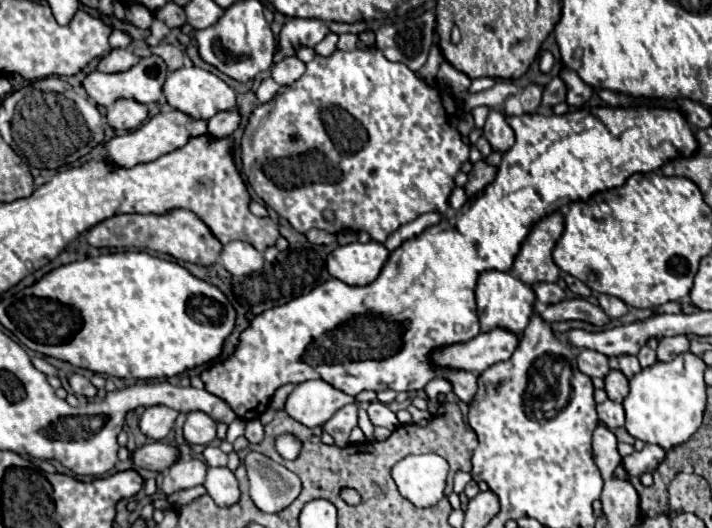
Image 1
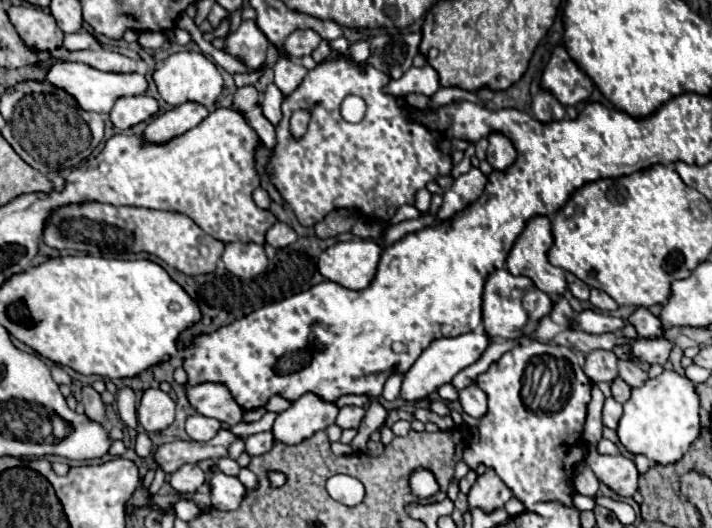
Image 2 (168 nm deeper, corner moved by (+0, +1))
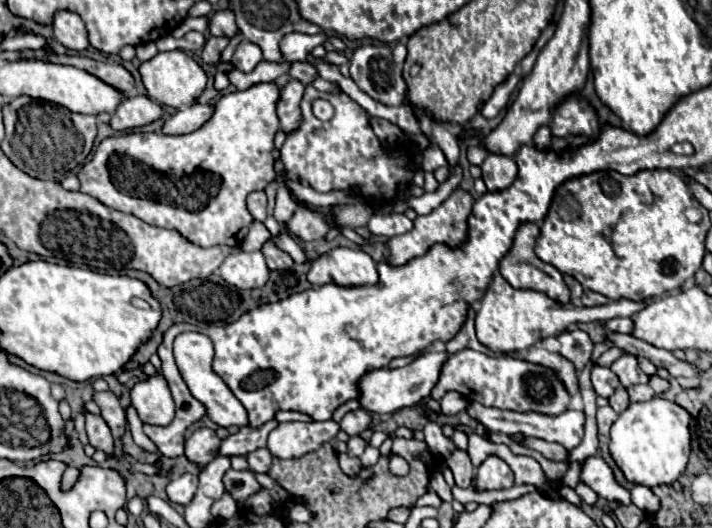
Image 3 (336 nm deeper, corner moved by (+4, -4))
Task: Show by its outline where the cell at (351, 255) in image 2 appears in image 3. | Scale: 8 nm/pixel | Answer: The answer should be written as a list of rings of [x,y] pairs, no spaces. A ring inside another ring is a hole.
[[[333,248],[321,254],[307,272],[311,284],[339,284],[339,286],[369,286],[375,284],[377,264],[361,248]]]

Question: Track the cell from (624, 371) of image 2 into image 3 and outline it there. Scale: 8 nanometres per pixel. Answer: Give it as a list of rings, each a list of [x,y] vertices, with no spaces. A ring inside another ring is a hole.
[[[647,384],[631,386],[631,390],[627,390],[627,392],[629,392],[629,398],[631,398],[633,402],[643,402],[643,400],[651,400],[651,398],[655,398],[655,392],[653,392],[651,386],[647,386]]]

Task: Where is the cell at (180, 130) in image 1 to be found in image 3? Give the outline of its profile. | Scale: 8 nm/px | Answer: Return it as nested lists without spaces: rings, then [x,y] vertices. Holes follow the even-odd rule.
[[[191,104],[179,112],[175,112],[163,126],[165,134],[189,134],[201,128],[213,116],[213,106],[209,104]]]

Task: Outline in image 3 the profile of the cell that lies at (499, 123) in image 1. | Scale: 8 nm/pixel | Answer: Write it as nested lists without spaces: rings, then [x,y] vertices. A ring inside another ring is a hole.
[[[489,154],[481,170],[483,170],[483,182],[489,192],[499,192],[509,188],[517,176],[515,162],[507,156],[497,156],[497,154]]]

